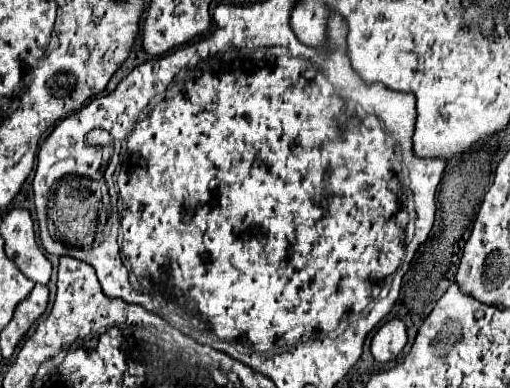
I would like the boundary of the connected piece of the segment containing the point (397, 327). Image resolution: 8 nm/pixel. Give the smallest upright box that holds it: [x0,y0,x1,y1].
[371,320,407,364]

